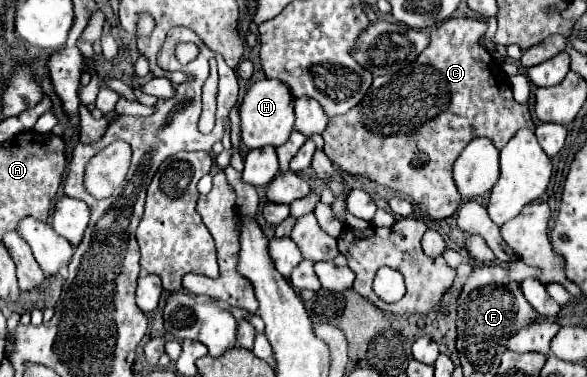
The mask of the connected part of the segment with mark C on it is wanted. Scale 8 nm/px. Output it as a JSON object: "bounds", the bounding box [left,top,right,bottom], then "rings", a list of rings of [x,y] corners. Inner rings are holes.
{"bounds":[323,18,535,218],"rings":[[[449,18],[431,32],[431,44],[411,66],[395,74],[377,76],[367,92],[367,98],[363,98],[363,102],[351,112],[333,118],[323,132],[323,150],[331,162],[349,174],[369,176],[371,180],[409,196],[409,200],[413,200],[431,218],[451,216],[461,204],[451,172],[453,162],[463,148],[473,138],[485,136],[495,144],[495,148],[501,150],[517,130],[535,126],[529,108],[513,100],[509,78],[501,64],[479,44],[485,32],[487,22],[483,20]]]}

